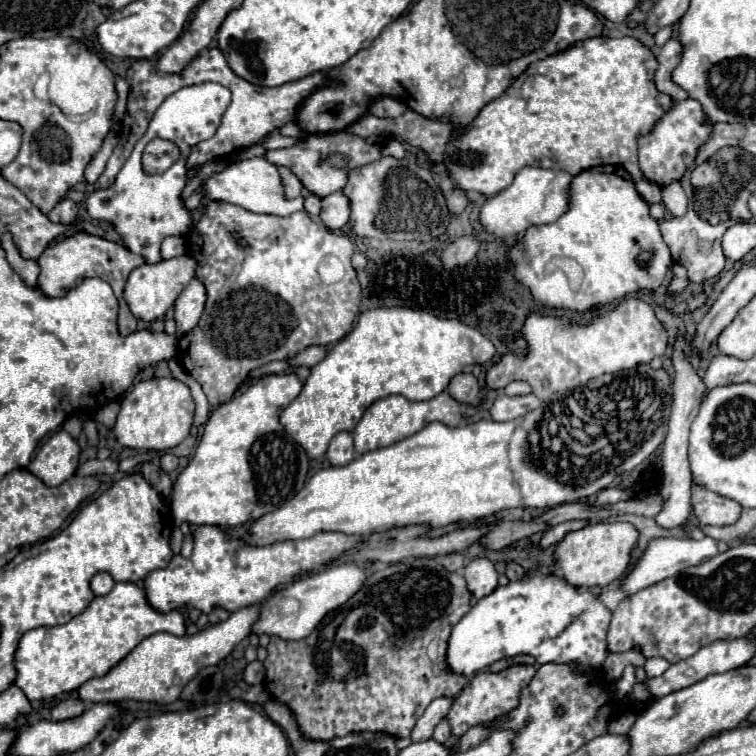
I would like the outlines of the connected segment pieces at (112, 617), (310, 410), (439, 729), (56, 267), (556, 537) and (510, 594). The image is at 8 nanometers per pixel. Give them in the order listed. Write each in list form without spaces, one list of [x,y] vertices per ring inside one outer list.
[[[116,584],[106,596],[96,596],[90,606],[74,616],[68,624],[40,626],[28,630],[16,652],[16,686],[30,700],[48,700],[58,694],[80,688],[92,678],[106,676],[140,640],[156,632],[172,632],[174,636],[186,634],[184,616],[178,610],[158,612],[150,606],[146,592],[138,584]]]
[[[392,306],[392,308],[374,308],[360,314],[356,326],[348,336],[344,336],[338,344],[334,344],[328,356],[312,366],[312,374],[306,378],[302,392],[290,406],[282,412],[280,422],[284,424],[286,432],[312,456],[322,458],[332,436],[346,430],[352,432],[360,422],[364,410],[386,396],[400,394],[408,400],[422,402],[438,396],[450,384],[456,374],[472,372],[476,364],[486,364],[496,356],[494,344],[476,328],[460,322],[460,320],[446,320],[424,310],[412,310],[406,306]]]
[[[444,718],[444,720],[436,726],[436,730],[434,730],[434,734],[432,734],[432,740],[444,744],[448,738],[450,738],[450,724],[448,724],[448,720]]]
[[[76,232],[72,236],[66,236],[62,238],[60,242],[56,242],[54,246],[48,246],[42,256],[38,258],[38,264],[40,264],[40,280],[38,280],[38,286],[42,288],[42,292],[46,296],[64,296],[70,288],[74,288],[82,278],[88,278],[88,276],[98,276],[102,280],[106,280],[118,302],[120,302],[120,314],[118,314],[118,328],[120,328],[120,334],[130,334],[138,328],[138,320],[134,318],[134,314],[130,312],[126,300],[124,300],[124,284],[130,276],[130,272],[134,268],[138,268],[140,264],[144,264],[144,256],[140,254],[134,254],[130,252],[126,246],[118,244],[118,242],[110,242],[106,238],[100,238],[100,236],[92,236],[88,232]]]
[[[570,520],[570,522],[562,522],[562,524],[558,524],[558,526],[554,526],[554,528],[550,528],[550,530],[544,532],[544,536],[542,536],[542,540],[540,540],[540,548],[554,546],[554,544],[558,544],[558,542],[564,538],[566,532],[580,530],[580,528],[588,526],[588,524],[590,524],[588,520]]]
[[[528,572],[524,580],[510,582],[508,586],[498,586],[496,592],[478,600],[478,604],[452,628],[448,638],[446,650],[446,666],[448,672],[460,674],[464,678],[472,678],[472,674],[488,668],[492,662],[516,656],[516,654],[530,654],[540,664],[546,662],[570,662],[576,668],[592,668],[600,670],[606,656],[606,632],[610,626],[610,612],[604,604],[596,598],[594,592],[576,592],[574,586],[566,584],[558,576],[544,576],[540,572]]]

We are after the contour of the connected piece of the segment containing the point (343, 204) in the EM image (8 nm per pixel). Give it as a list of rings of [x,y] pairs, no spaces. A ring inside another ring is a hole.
[[[334,192],[322,198],[322,224],[330,230],[338,230],[348,224],[350,218],[350,200],[344,192]]]

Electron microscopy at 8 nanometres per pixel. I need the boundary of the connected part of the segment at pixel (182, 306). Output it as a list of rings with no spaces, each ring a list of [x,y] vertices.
[[[192,278],[190,284],[182,290],[178,300],[174,302],[174,320],[176,320],[176,336],[190,332],[204,310],[206,302],[206,288],[198,278]]]

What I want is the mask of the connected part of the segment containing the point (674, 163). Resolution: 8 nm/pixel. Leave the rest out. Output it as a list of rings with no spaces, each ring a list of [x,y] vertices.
[[[688,98],[682,102],[676,102],[672,106],[672,110],[668,110],[662,120],[654,126],[654,130],[646,136],[640,136],[638,140],[638,158],[640,158],[640,168],[644,172],[644,176],[662,186],[668,186],[672,182],[678,182],[682,178],[682,174],[688,170],[688,166],[694,164],[694,158],[700,150],[700,146],[704,146],[710,136],[712,136],[712,128],[714,124],[710,124],[706,120],[704,108],[698,100]]]

